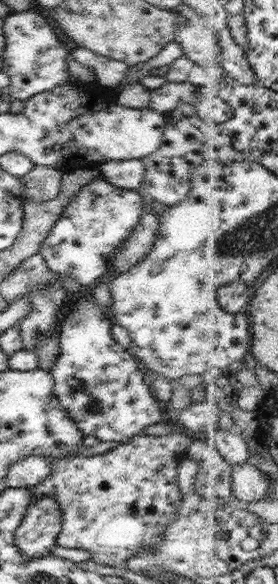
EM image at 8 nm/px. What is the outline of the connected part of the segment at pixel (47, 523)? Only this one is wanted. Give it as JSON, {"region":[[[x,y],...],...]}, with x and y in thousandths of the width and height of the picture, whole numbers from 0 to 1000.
{"region":[[[140,851],[115,858],[72,902],[58,906],[65,942],[94,954],[162,954],[205,935],[223,906],[223,877],[191,851]]]}

